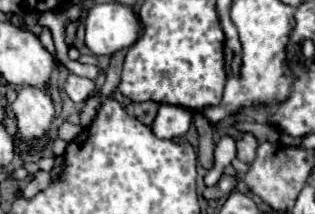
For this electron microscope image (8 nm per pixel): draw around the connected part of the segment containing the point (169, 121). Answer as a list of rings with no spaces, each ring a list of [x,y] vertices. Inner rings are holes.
[[[162,104],[154,122],[150,124],[150,128],[158,138],[170,140],[170,138],[184,136],[188,132],[190,124],[192,124],[192,112],[190,110],[186,110],[182,106]]]

